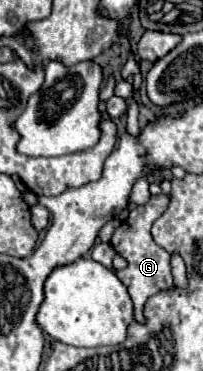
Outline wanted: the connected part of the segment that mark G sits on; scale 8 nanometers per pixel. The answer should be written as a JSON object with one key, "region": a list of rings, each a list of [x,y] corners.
{"region":[[[157,194],[157,196],[151,196],[147,204],[141,204],[137,208],[133,208],[127,216],[127,220],[113,232],[111,236],[111,246],[115,248],[117,254],[121,254],[125,260],[127,260],[127,266],[123,270],[117,270],[115,274],[119,276],[119,280],[127,286],[129,294],[131,294],[131,300],[133,300],[133,306],[135,306],[135,320],[137,322],[145,322],[145,316],[143,316],[143,306],[145,302],[159,294],[161,290],[173,290],[175,284],[173,284],[173,274],[171,274],[171,254],[163,248],[159,248],[153,238],[151,238],[151,224],[167,210],[167,204],[169,204],[169,196],[167,194]]]}

